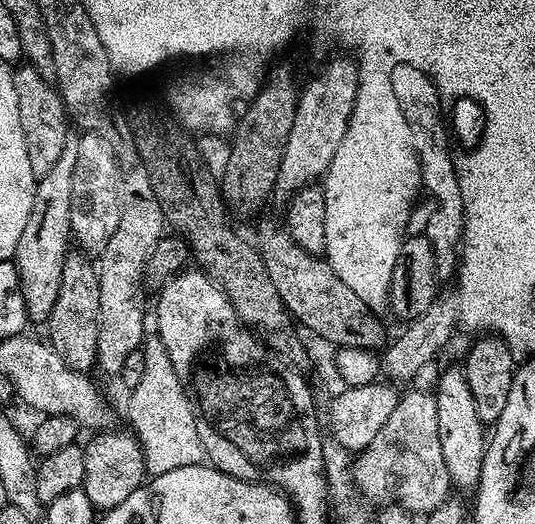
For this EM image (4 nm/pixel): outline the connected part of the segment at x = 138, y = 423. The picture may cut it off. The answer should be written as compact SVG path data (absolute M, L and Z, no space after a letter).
M148 336L141 348L145 369L135 389L130 390L131 402L127 405L127 417L131 420L130 428L139 438L139 446L143 449L146 472L154 475L177 471L177 467L198 465L204 460L201 439L197 435L193 407L189 403L187 392L183 390L183 384L177 379L177 371L173 371L173 363L169 363L169 355L158 336Z

